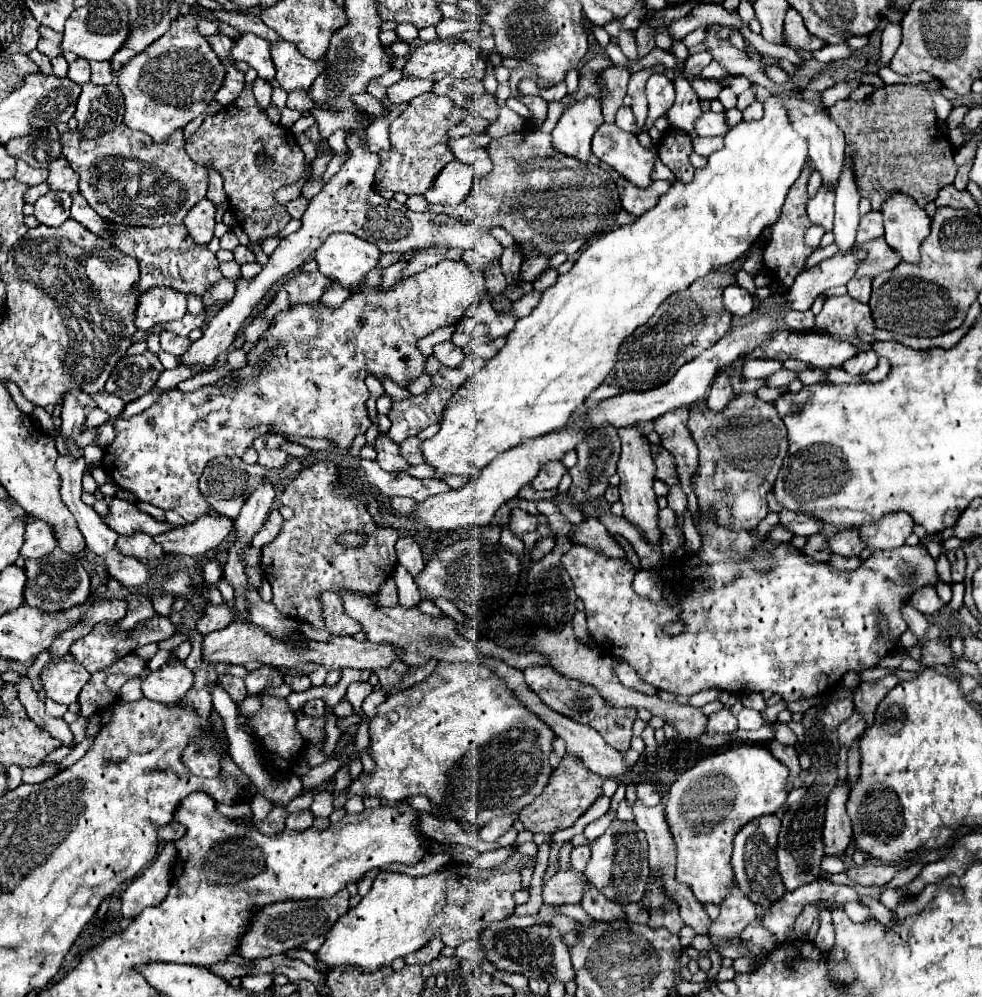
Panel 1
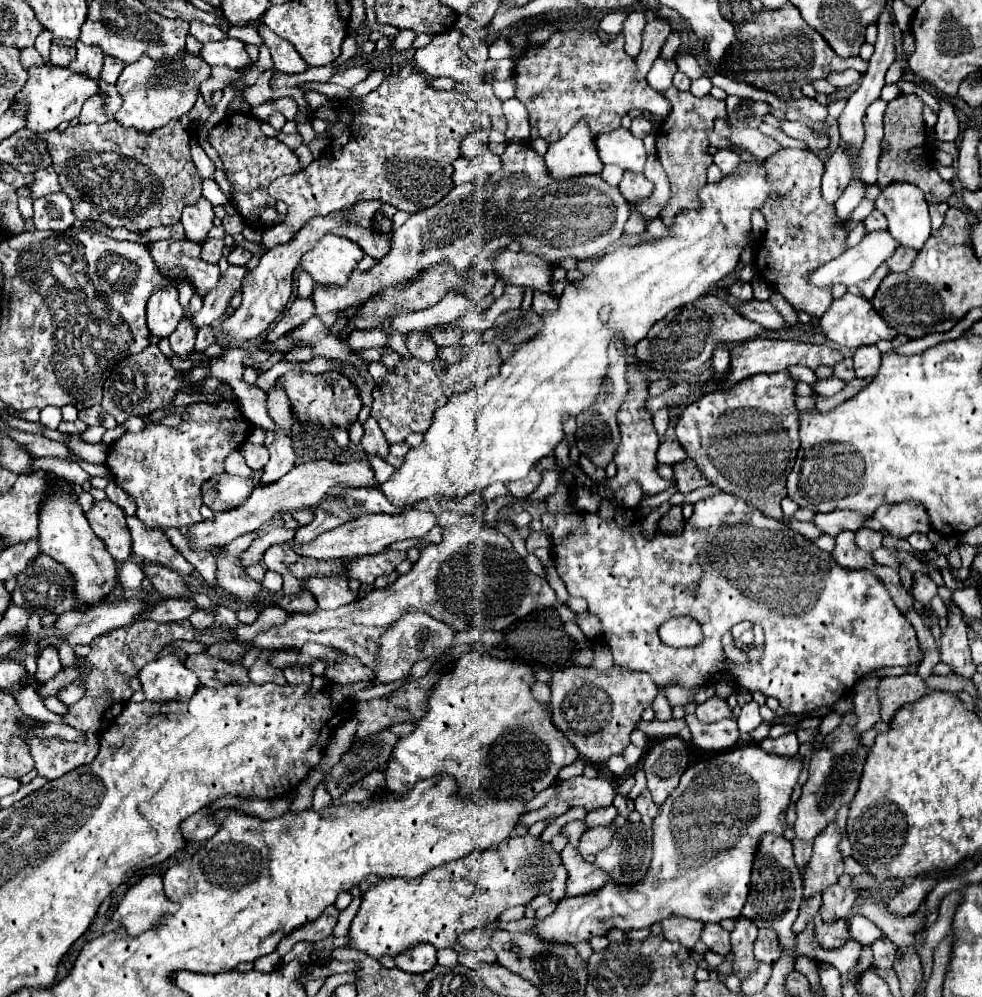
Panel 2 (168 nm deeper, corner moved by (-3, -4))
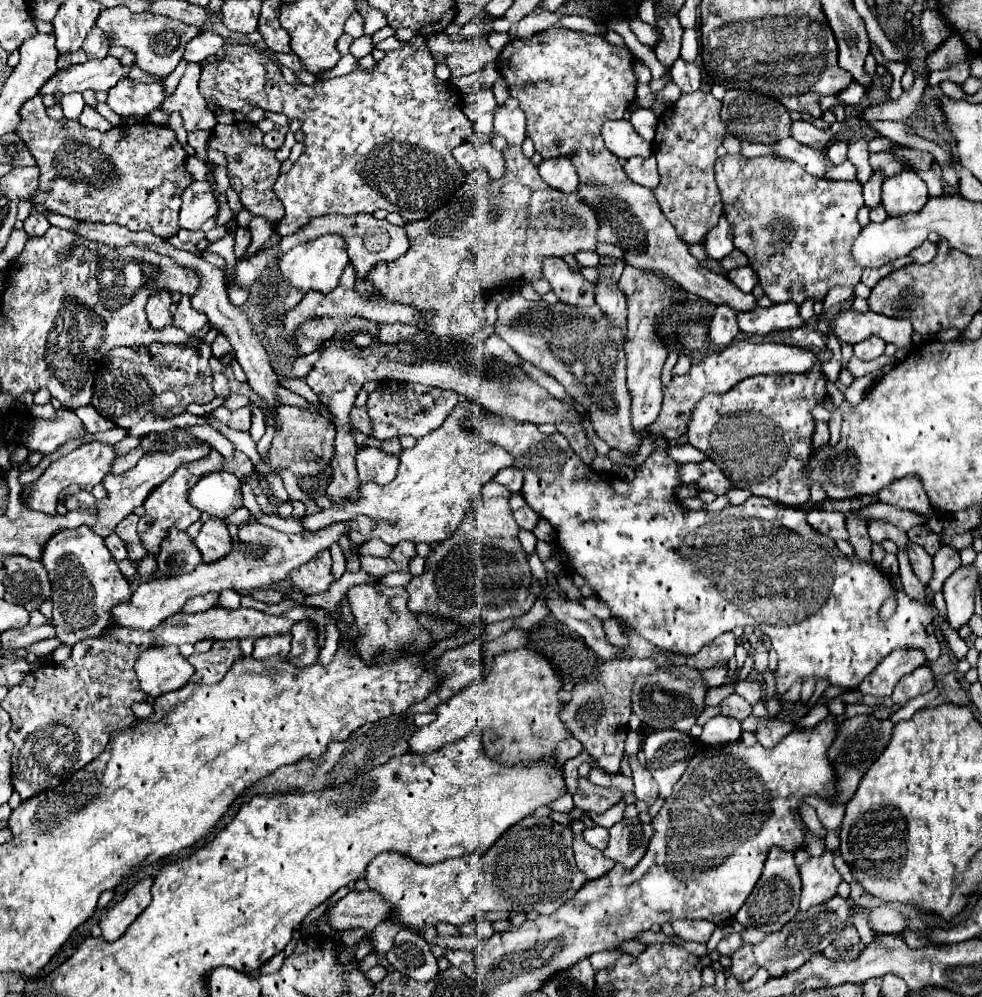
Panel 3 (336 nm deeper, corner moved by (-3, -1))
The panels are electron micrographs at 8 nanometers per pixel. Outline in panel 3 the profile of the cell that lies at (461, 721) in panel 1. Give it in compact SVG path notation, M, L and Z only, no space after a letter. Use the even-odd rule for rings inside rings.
M522 647L496 655L486 677L468 683L460 693L436 707L436 721L420 727L410 737L410 753L432 753L466 737L474 729L482 729L482 743L488 757L494 757L504 765L552 757L558 743L570 737L558 717L562 701L556 693L560 687L562 681L558 679L556 671L536 651Z

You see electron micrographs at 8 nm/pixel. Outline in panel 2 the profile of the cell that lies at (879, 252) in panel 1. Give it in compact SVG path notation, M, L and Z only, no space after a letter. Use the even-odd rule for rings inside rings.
M900 246L900 248L894 252L892 260L888 260L886 264L890 266L890 272L906 272L906 270L912 268L916 256L918 256L918 250L914 250L914 248L906 248L906 246Z

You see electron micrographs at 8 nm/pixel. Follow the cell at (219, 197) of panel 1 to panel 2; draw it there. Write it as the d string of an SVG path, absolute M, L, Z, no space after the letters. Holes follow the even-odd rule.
M190 136L190 152L192 152L192 160L194 160L196 168L198 168L198 174L200 174L202 178L214 178L214 164L212 164L212 160L204 154L204 150L200 148L196 136Z

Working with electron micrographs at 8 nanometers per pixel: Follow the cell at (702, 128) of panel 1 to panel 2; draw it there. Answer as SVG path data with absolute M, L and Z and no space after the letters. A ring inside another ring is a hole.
M730 128L730 130L732 130L730 140L734 144L742 146L744 150L752 152L758 160L766 160L766 158L770 158L772 154L776 154L780 150L780 144L772 136L762 134L760 130L750 130L750 128L744 128L744 130Z

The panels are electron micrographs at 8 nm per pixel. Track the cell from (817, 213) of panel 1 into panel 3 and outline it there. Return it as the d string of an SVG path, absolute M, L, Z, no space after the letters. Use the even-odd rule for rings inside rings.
M836 141L836 143L832 143L832 145L826 149L826 153L828 153L830 161L838 165L838 163L846 161L846 149L848 149L848 145L846 145L844 141Z

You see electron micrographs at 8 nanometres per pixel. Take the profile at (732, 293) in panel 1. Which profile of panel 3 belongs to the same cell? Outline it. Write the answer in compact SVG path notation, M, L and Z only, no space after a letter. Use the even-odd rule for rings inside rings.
M742 267L742 269L732 269L732 271L728 271L728 275L726 275L740 291L744 291L744 293L748 293L748 291L752 291L752 287L758 283L758 277L756 277L756 273L754 273L754 269L752 267Z

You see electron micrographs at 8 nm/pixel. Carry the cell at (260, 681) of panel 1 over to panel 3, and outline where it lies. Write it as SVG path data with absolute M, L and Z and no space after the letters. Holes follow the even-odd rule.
M272 635L272 637L260 637L254 643L254 653L252 657L256 661L264 661L270 657L280 657L284 659L290 651L290 641L292 635Z

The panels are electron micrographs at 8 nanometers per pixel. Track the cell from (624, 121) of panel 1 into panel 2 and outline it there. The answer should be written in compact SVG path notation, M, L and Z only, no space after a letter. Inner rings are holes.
M634 118L634 120L632 120L630 132L632 132L634 136L644 138L644 136L646 136L646 134L650 134L652 130L654 130L654 126L652 126L652 122L650 122L650 120L646 120L646 118Z

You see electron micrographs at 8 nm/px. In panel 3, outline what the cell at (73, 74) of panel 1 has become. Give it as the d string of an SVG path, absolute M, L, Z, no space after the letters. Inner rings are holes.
M92 27L92 31L86 35L84 43L82 43L82 51L88 55L88 59L96 59L96 57L106 57L108 51L108 41L104 37L104 33L98 27Z

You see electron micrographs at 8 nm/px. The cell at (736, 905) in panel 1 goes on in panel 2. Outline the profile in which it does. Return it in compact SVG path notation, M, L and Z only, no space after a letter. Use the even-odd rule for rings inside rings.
M742 916L736 918L736 930L732 932L732 954L734 954L732 972L740 980L750 978L760 964L754 956L756 934L758 934L758 928L756 924L752 924L752 920L744 920Z

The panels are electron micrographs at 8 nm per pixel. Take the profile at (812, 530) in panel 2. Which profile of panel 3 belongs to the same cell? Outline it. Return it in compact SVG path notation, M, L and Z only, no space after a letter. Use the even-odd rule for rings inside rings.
M820 509L808 511L808 523L812 525L812 529L816 529L818 533L824 533L824 535L830 535L834 541L848 539L844 521L846 521L846 517L842 513L826 513Z

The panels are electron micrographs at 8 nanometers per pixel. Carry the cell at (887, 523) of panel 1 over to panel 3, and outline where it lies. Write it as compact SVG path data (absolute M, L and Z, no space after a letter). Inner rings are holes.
M904 477L900 481L892 481L888 487L884 487L878 493L878 499L882 503L886 503L886 505L914 511L924 521L928 521L932 517L930 501L928 501L928 497L926 497L926 493L922 489L920 479L916 479L916 477Z

